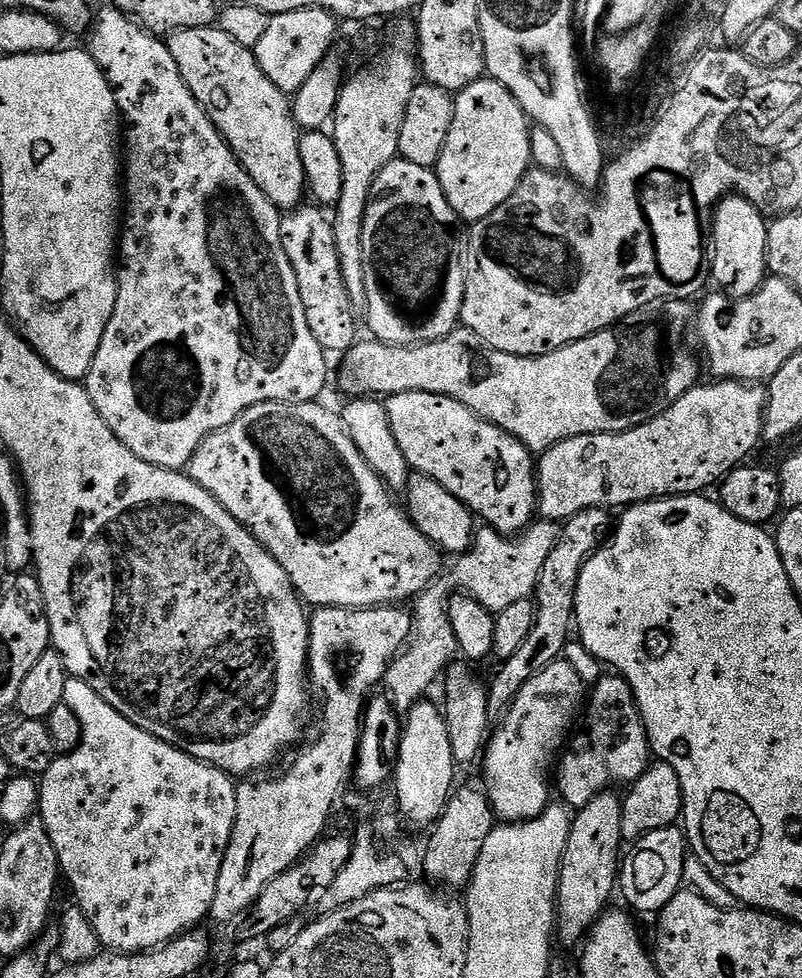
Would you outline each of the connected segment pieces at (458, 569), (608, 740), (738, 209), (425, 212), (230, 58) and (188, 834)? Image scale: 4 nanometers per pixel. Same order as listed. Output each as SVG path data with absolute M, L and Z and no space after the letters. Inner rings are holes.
M543 518L537 519L519 538L503 536L501 532L495 532L487 526L475 529L471 548L457 559L460 561L453 566L452 573L448 577L445 575L443 578L437 579L426 591L421 592L411 605L412 634L408 638L404 651L388 665L388 673L384 675L382 681L383 687L388 687L387 695L397 713L406 714L416 703L425 699L429 695L428 687L436 679L437 683L445 675L448 665L457 659L458 649L448 613L448 602L454 590L459 590L466 596L473 596L487 612L493 614L506 610L506 606L510 606L513 602L529 599L535 593L536 583L542 574L542 566L546 566L546 558L550 558L550 550L554 550L554 542L558 542L560 529L561 525L557 521Z
M611 675L602 677L593 688L591 685L582 723L571 733L554 772L555 791L556 788L560 791L561 798L565 800L561 801L572 810L584 808L602 793L615 789L615 784L630 786L647 770L653 759L630 686L623 676Z
M729 194L716 205L710 225L710 276L715 287L734 300L760 289L768 271L768 225L763 212L748 200Z
M402 159L390 161L379 172L372 183L372 193L368 199L368 209L362 222L362 270L366 273L366 302L364 308L368 312L368 328L373 337L384 344L398 346L414 346L415 344L429 344L435 340L446 338L452 332L457 331L460 324L460 310L464 297L464 248L462 236L456 233L458 217L456 211L446 202L446 196L442 186L438 182L435 171L431 168L414 166L414 162L406 162Z
M219 26L173 32L166 43L190 94L194 94L210 122L214 122L221 138L228 143L246 174L250 174L254 186L270 198L275 208L301 207L306 200L301 133L292 116L289 97L262 74L255 51L238 46Z
M69 678L66 682L66 694L64 695L64 703L70 706L70 710L74 710L74 715L78 717L78 722L82 722L82 742L74 751L67 754L57 755L56 761L50 766L50 770L46 770L42 779L38 784L38 818L46 826L46 830L50 834L50 842L54 842L54 850L58 854L58 862L63 879L68 880L68 884L72 887L72 892L76 895L74 900L75 907L82 910L82 914L90 922L90 926L94 930L94 934L100 940L101 945L105 949L113 952L122 952L131 954L134 952L151 952L154 948L159 948L160 945L173 940L175 936L197 927L196 924L203 916L207 917L212 911L212 903L214 902L214 890L218 890L218 870L222 870L222 858L226 854L226 846L230 842L230 834L234 830L234 818L236 817L236 784L233 777L227 772L223 772L221 768L215 768L213 764L208 764L205 760L194 758L190 754L186 754L182 749L176 748L173 744L162 742L158 738L154 738L154 734L150 734L146 730L142 730L138 726L134 726L134 722L130 722L126 718L122 718L122 714L118 714L118 710L114 710L114 706L110 706L110 702L106 702L106 698L102 698L91 688L84 678Z

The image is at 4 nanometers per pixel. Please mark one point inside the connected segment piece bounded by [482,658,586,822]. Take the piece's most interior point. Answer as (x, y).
(518, 756)

